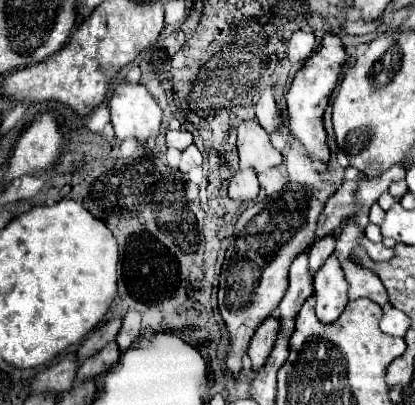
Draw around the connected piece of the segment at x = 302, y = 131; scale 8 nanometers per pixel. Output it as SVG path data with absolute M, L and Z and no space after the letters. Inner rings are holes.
M326 32L322 38L320 48L302 64L302 68L296 72L292 86L288 90L288 114L290 114L290 132L292 136L308 150L308 154L320 162L328 162L330 152L326 144L326 130L322 124L322 114L328 104L328 96L334 90L338 82L338 74L344 66L346 54L344 54L344 42L340 36Z

